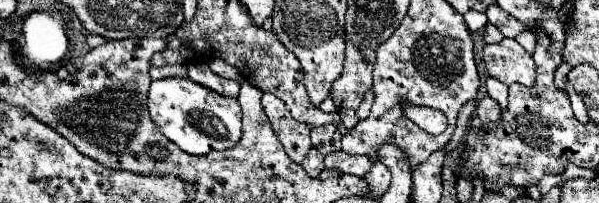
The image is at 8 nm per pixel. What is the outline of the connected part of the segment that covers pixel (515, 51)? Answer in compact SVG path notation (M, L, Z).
M504 38L498 44L490 44L484 48L484 62L488 74L502 80L504 84L520 82L524 86L532 86L536 66L532 54L526 52L514 38Z

